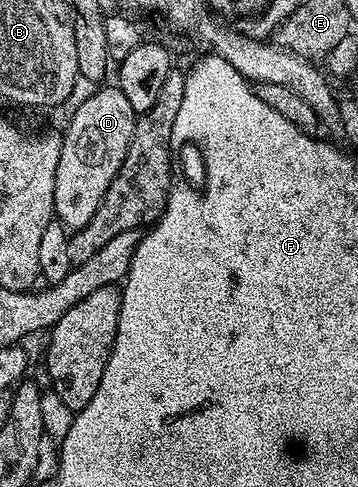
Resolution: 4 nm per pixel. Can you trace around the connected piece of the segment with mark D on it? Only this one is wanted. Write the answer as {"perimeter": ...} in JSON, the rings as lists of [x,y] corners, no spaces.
{"perimeter":[[[116,86],[101,88],[93,92],[73,112],[65,132],[61,136],[59,166],[55,170],[55,206],[56,219],[66,229],[76,230],[91,222],[107,186],[115,178],[123,158],[131,146],[133,131],[137,125],[139,113],[127,102],[127,97]]]}

